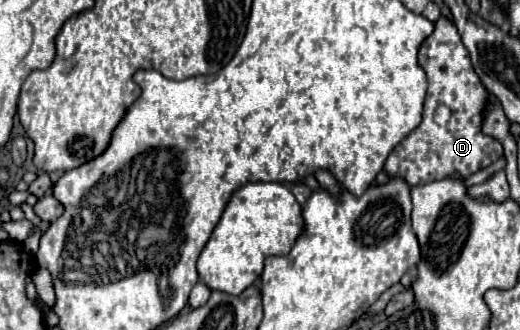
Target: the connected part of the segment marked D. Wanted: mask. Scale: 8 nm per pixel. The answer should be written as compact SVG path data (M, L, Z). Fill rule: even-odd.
M439 17L435 21L435 31L419 47L419 65L427 73L429 81L423 121L391 151L385 161L387 175L401 177L409 185L425 185L445 177L467 177L489 167L503 155L501 141L485 135L481 129L491 95L473 71L469 53L461 43L457 27L447 17ZM437 105L451 107L453 115L445 127L439 127L433 121Z

